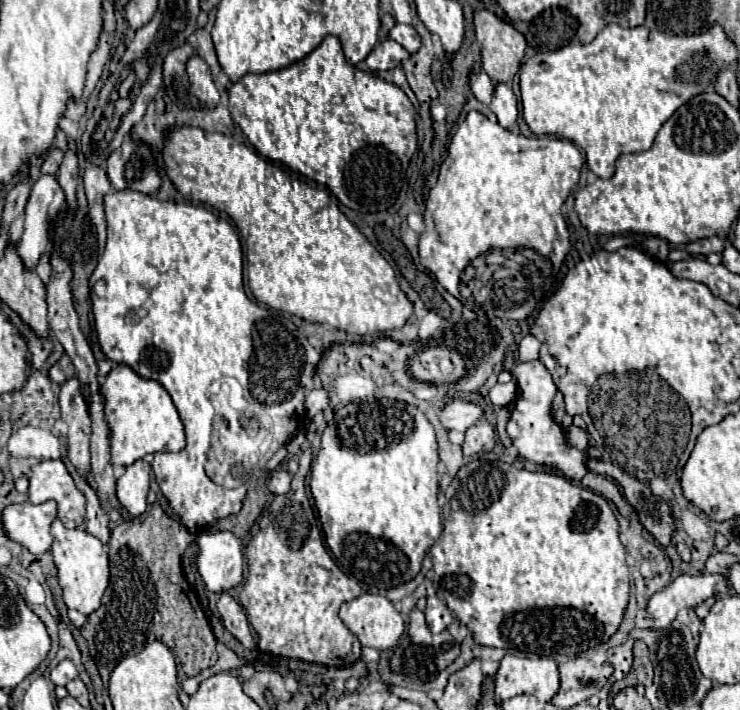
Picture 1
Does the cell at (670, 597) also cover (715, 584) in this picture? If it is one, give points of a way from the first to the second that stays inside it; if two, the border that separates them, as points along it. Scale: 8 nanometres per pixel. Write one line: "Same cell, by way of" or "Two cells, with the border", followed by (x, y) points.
Same cell, by way of (675, 590)

